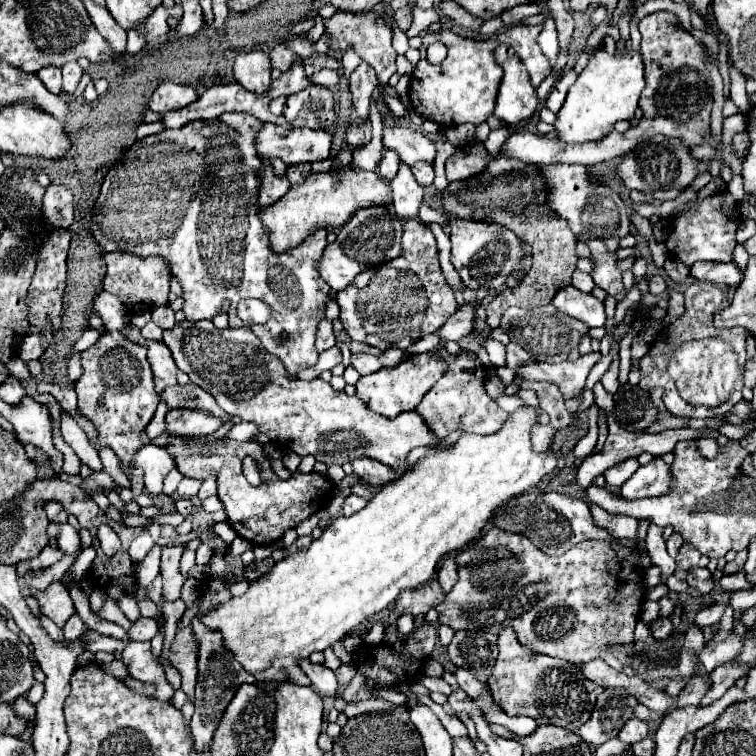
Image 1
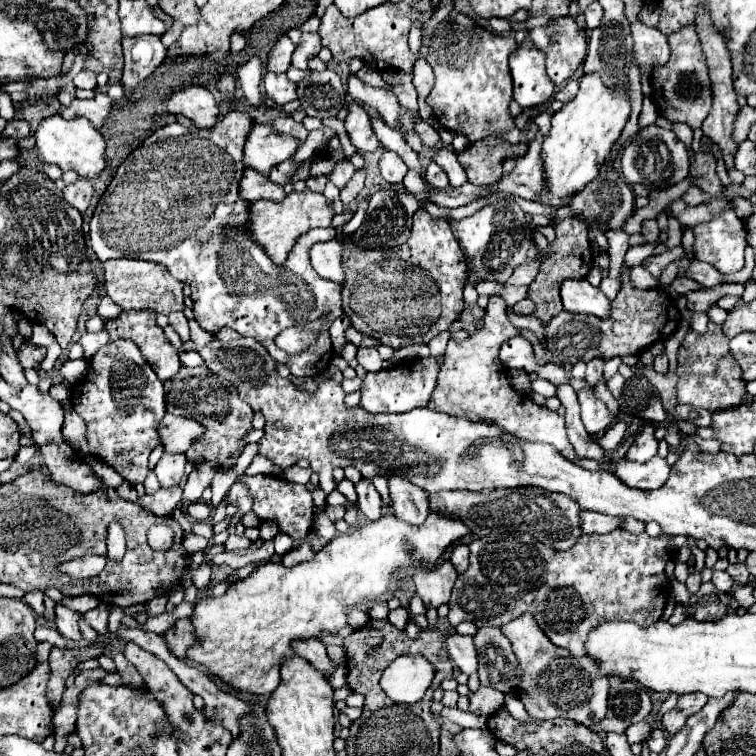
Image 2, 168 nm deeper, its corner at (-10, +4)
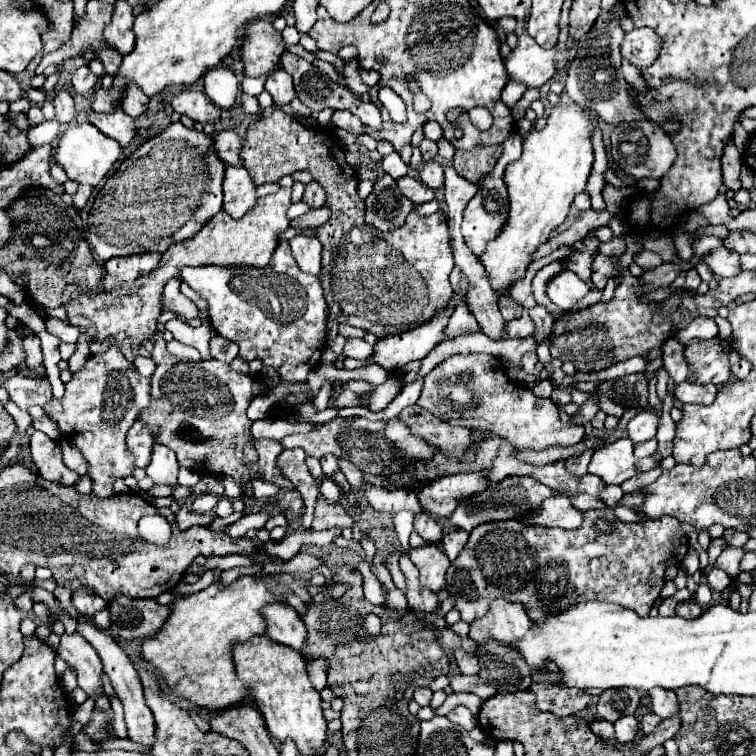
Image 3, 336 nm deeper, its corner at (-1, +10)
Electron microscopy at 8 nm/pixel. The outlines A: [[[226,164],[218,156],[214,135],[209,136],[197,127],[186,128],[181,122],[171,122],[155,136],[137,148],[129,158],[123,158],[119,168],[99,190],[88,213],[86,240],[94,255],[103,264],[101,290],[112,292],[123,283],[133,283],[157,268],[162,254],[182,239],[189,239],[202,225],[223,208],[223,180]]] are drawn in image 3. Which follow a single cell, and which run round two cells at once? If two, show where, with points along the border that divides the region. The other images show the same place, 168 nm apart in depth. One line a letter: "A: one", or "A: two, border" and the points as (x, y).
A: two, border (161, 254), (157, 251), (147, 251), (133, 255), (111, 257), (102, 263)

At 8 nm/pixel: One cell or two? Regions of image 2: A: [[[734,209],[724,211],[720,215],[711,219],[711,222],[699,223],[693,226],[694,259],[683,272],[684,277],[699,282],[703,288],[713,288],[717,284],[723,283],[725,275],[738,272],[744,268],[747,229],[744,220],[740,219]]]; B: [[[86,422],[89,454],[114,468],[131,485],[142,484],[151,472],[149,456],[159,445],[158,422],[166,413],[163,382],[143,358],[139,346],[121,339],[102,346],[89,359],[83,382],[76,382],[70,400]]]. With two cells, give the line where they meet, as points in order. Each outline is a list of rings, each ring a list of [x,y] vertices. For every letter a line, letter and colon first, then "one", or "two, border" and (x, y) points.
A: two, border (694, 257), (710, 263), (724, 275)
B: one

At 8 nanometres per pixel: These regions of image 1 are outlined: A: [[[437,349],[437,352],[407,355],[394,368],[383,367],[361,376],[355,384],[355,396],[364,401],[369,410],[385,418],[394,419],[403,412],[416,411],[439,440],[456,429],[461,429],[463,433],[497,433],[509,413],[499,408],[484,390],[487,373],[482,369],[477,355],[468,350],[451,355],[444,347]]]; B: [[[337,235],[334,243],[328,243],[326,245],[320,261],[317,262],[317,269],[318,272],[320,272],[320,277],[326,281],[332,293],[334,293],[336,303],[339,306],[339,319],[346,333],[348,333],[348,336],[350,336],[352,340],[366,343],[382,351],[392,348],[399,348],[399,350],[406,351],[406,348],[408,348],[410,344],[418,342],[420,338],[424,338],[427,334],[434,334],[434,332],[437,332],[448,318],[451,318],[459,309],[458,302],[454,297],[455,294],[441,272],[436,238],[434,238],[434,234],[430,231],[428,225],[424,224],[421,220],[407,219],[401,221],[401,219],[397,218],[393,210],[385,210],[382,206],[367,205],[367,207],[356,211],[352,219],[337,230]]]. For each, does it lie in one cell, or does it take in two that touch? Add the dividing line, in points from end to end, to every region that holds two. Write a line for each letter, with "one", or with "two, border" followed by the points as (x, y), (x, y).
A: two, border (441, 347), (440, 354), (447, 362), (447, 368), (419, 400), (415, 410)
B: two, border (403, 221), (399, 253), (382, 265), (362, 271), (344, 289), (334, 294)

